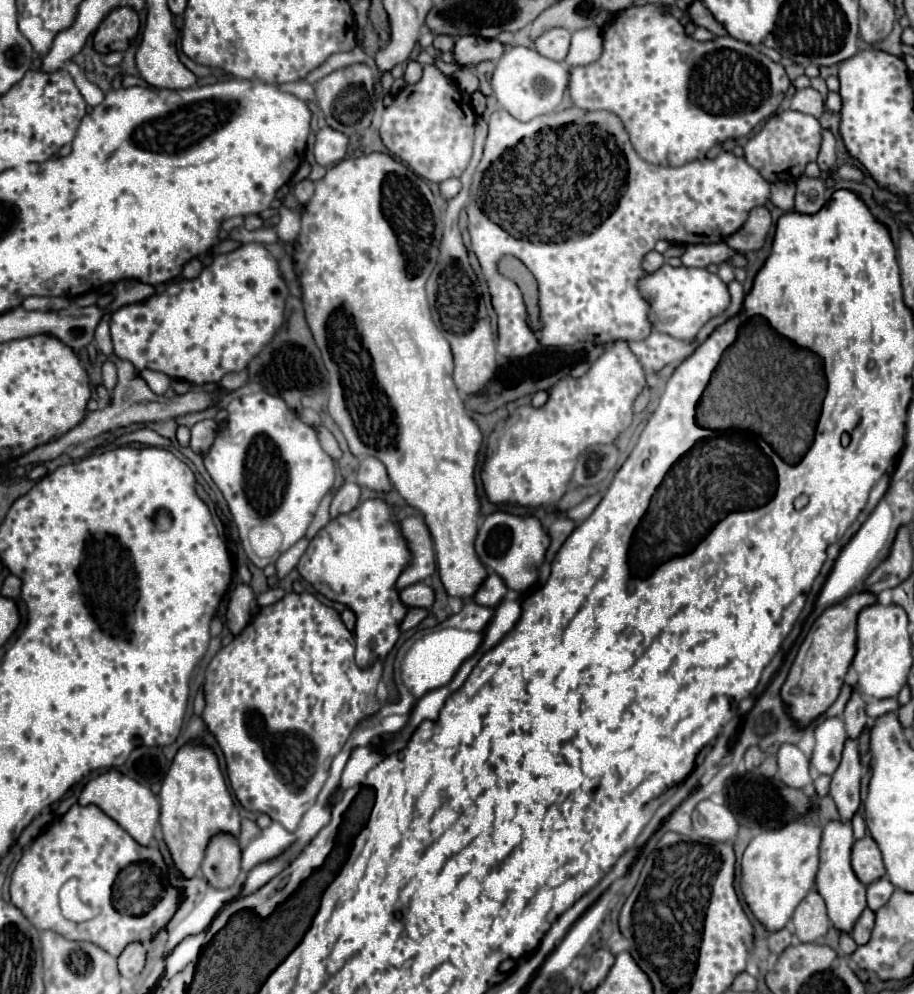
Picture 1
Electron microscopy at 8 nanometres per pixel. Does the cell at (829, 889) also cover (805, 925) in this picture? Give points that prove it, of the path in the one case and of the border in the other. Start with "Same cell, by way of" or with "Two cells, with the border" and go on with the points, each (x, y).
Two cells, with the border (814, 889), (822, 896), (822, 899), (826, 904), (828, 919), (831, 921), (832, 931)

